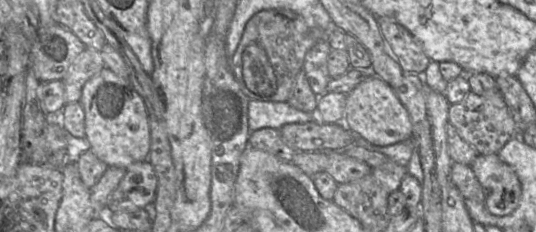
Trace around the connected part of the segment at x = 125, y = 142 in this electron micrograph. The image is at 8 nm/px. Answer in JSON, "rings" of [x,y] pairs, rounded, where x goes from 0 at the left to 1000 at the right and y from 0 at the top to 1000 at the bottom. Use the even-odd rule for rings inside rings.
{"rings":[[[194,289],[181,323],[168,336],[157,366],[153,388],[153,414],[147,440],[159,487],[159,599],[166,612],[168,651],[174,655],[188,694],[198,703],[203,720],[224,720],[224,724],[239,724],[256,698],[272,694],[280,655],[280,530],[278,530],[278,496],[265,418],[246,379],[241,345],[220,332],[215,315],[211,315],[200,289]]]}

